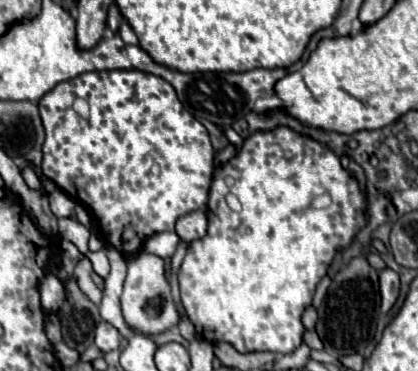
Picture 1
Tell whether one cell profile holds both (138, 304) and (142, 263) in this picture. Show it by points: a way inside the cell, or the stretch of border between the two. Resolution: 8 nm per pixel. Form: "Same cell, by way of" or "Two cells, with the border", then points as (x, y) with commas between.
Same cell, by way of (144, 291)

